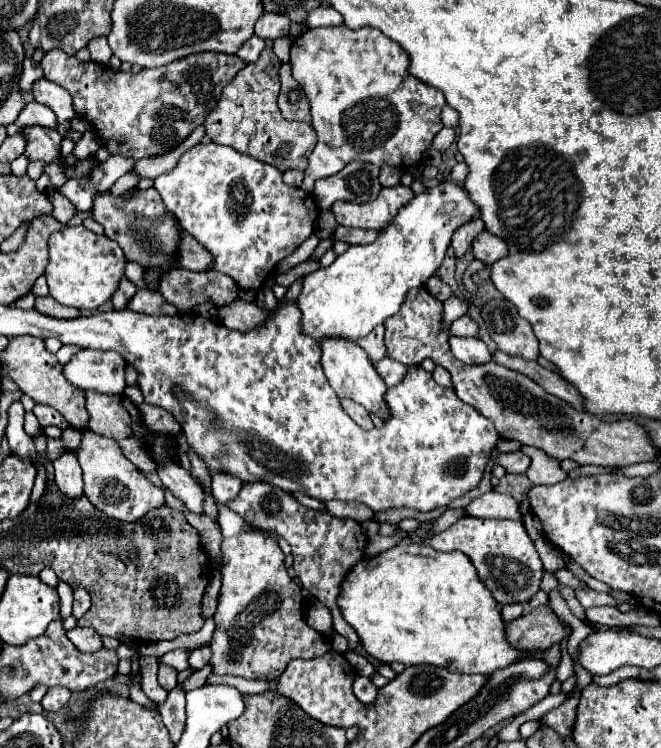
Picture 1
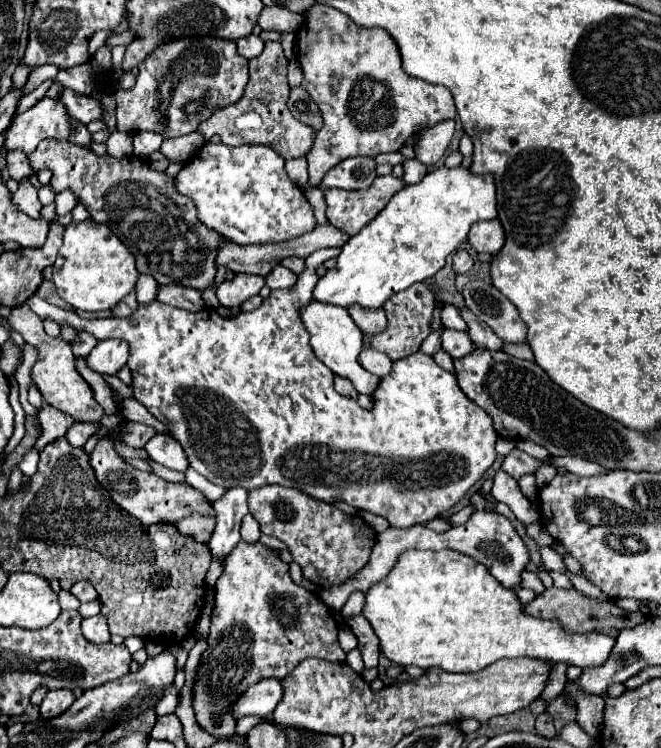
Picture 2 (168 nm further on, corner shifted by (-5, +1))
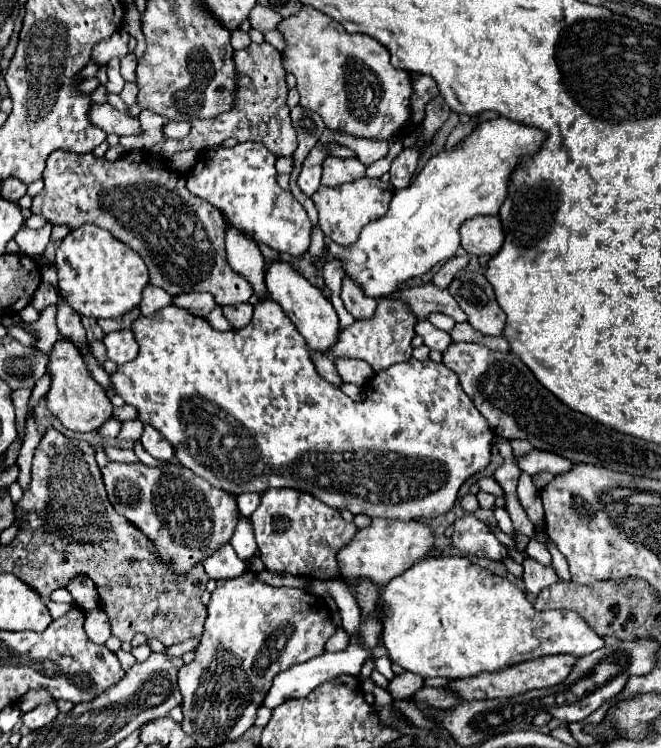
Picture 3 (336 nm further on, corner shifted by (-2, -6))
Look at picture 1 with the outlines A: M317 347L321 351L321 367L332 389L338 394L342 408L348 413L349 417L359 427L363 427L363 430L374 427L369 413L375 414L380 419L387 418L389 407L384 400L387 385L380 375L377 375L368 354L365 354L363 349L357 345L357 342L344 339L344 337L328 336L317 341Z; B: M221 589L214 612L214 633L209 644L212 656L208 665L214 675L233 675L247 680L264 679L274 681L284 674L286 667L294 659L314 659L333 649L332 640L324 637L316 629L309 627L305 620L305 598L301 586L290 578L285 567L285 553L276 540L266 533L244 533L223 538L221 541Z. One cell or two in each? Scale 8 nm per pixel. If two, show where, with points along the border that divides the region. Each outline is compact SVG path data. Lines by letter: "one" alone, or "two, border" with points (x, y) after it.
A: two, border (339, 399), (351, 398), (359, 402), (369, 412)
B: one

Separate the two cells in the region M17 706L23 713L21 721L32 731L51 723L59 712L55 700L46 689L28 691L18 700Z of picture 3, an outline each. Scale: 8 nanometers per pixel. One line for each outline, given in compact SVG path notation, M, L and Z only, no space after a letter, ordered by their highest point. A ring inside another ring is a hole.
M35 689L25 693L22 698L17 702L17 706L20 708L22 713L28 713L31 709L44 705L47 703L55 702L50 692L46 689Z
M51 702L39 705L28 711L28 713L23 713L21 721L23 721L23 724L26 725L26 727L35 731L35 729L42 728L44 725L51 723L58 715L58 712L59 709L58 706L56 706L56 702Z

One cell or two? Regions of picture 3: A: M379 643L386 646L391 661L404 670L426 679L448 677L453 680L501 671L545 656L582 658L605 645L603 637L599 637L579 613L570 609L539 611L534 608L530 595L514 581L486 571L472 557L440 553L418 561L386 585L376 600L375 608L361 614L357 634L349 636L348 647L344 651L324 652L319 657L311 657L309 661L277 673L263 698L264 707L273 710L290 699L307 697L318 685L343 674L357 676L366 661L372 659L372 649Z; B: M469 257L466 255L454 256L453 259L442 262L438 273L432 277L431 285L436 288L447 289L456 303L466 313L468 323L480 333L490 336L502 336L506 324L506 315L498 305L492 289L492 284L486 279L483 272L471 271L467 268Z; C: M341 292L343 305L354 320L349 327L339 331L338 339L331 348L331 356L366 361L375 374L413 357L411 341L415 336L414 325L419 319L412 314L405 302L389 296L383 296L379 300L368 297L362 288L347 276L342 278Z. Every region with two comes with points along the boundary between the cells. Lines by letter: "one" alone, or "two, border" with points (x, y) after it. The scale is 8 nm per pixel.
A: two, border (380, 597), (380, 603), (385, 614), (380, 637), (381, 642)
B: two, border (468, 268), (461, 269), (453, 277), (447, 288)
C: two, border (377, 300), (372, 316), (354, 320)

